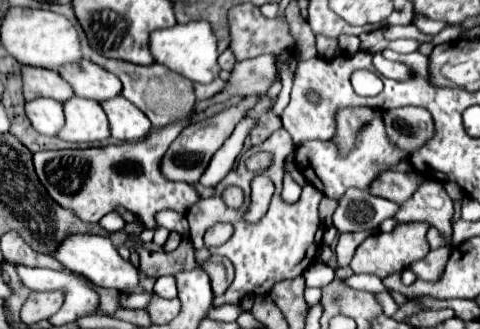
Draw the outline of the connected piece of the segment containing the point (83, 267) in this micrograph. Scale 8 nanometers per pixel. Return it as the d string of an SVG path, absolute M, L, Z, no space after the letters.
M69 234L69 236L65 236L65 240L59 244L59 248L53 252L53 256L55 256L65 268L87 276L87 278L89 278L91 282L95 282L97 286L125 290L125 288L137 286L137 280L139 280L137 268L135 268L131 262L123 260L123 258L119 256L117 248L111 244L111 240L105 238L105 236L97 236L97 234Z

